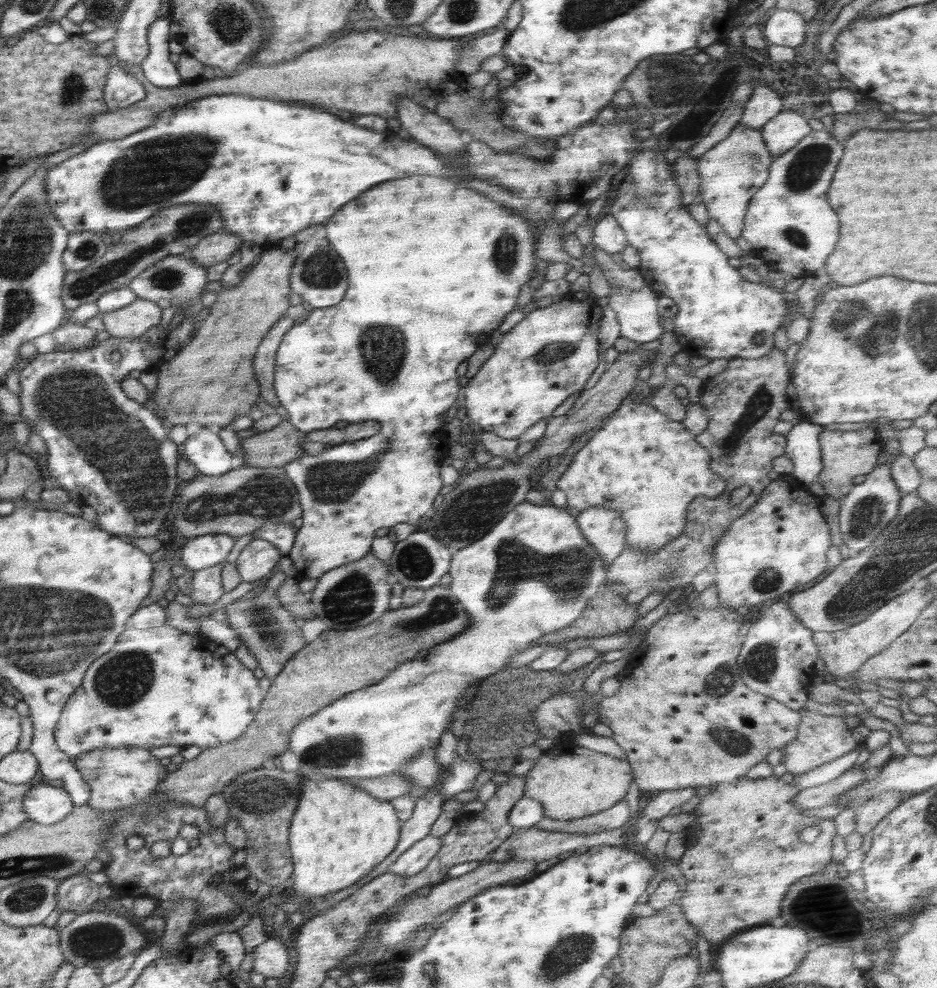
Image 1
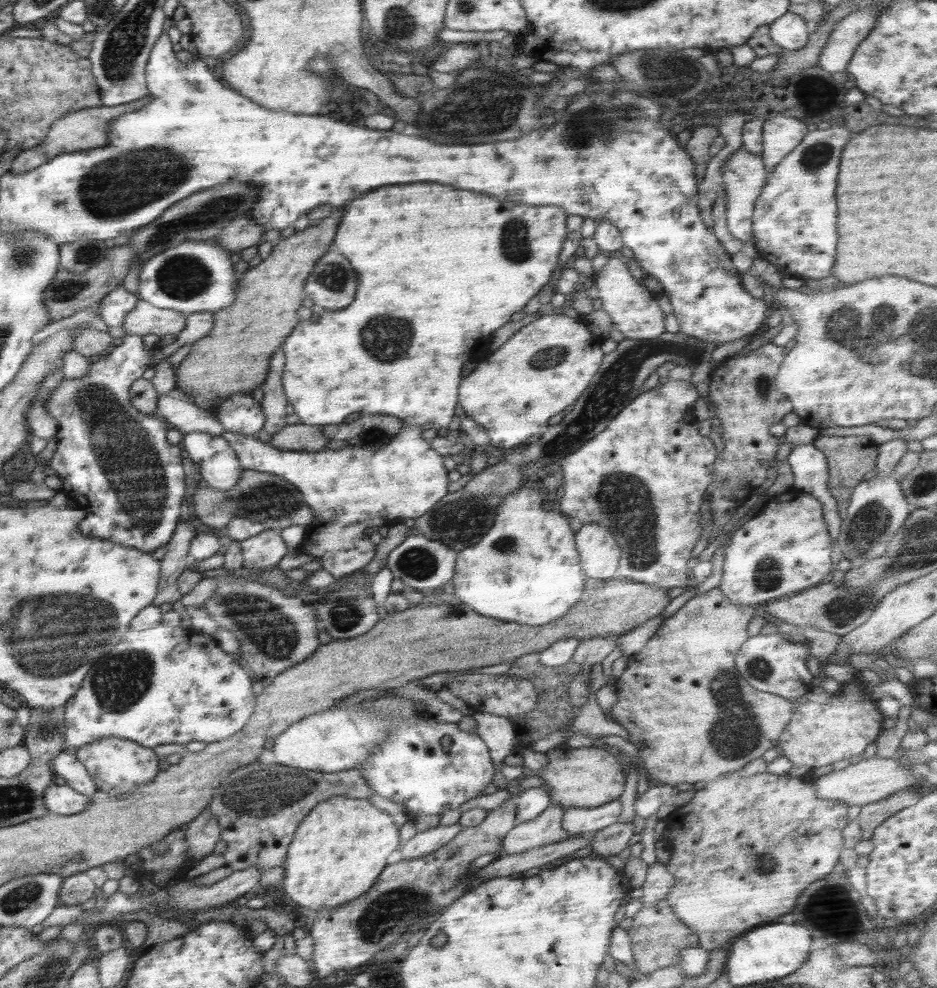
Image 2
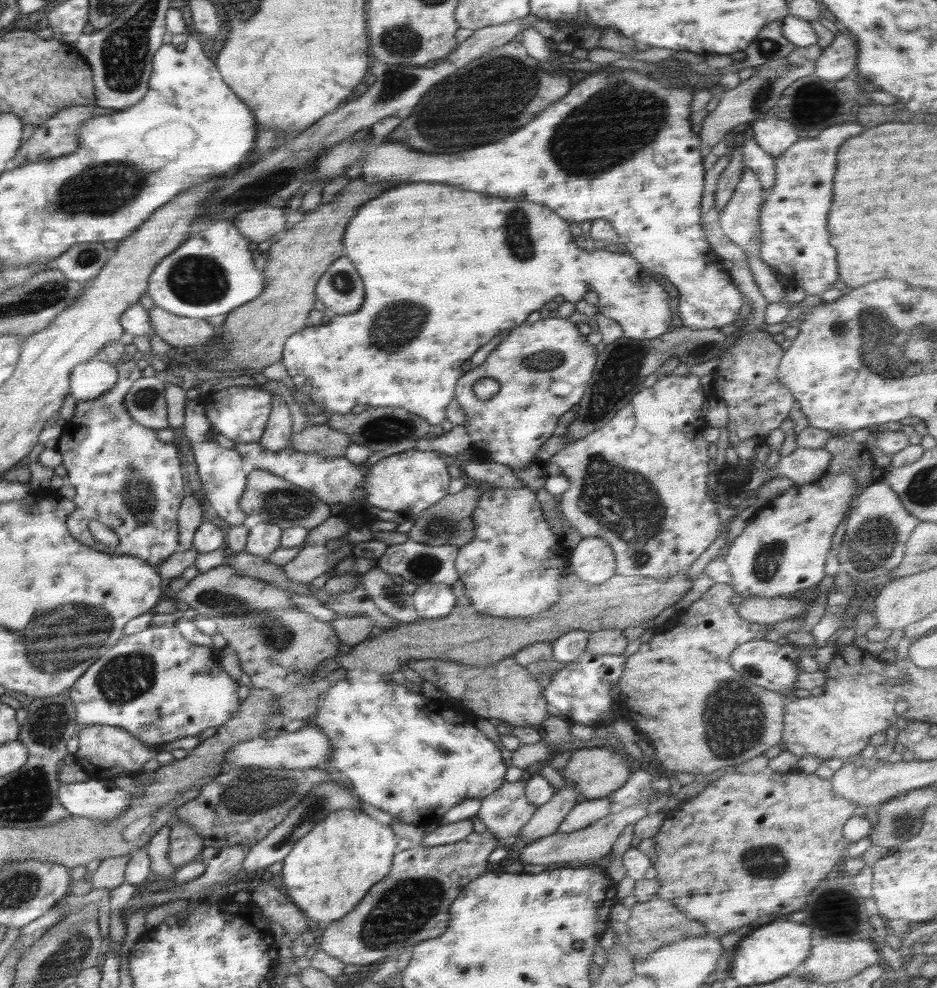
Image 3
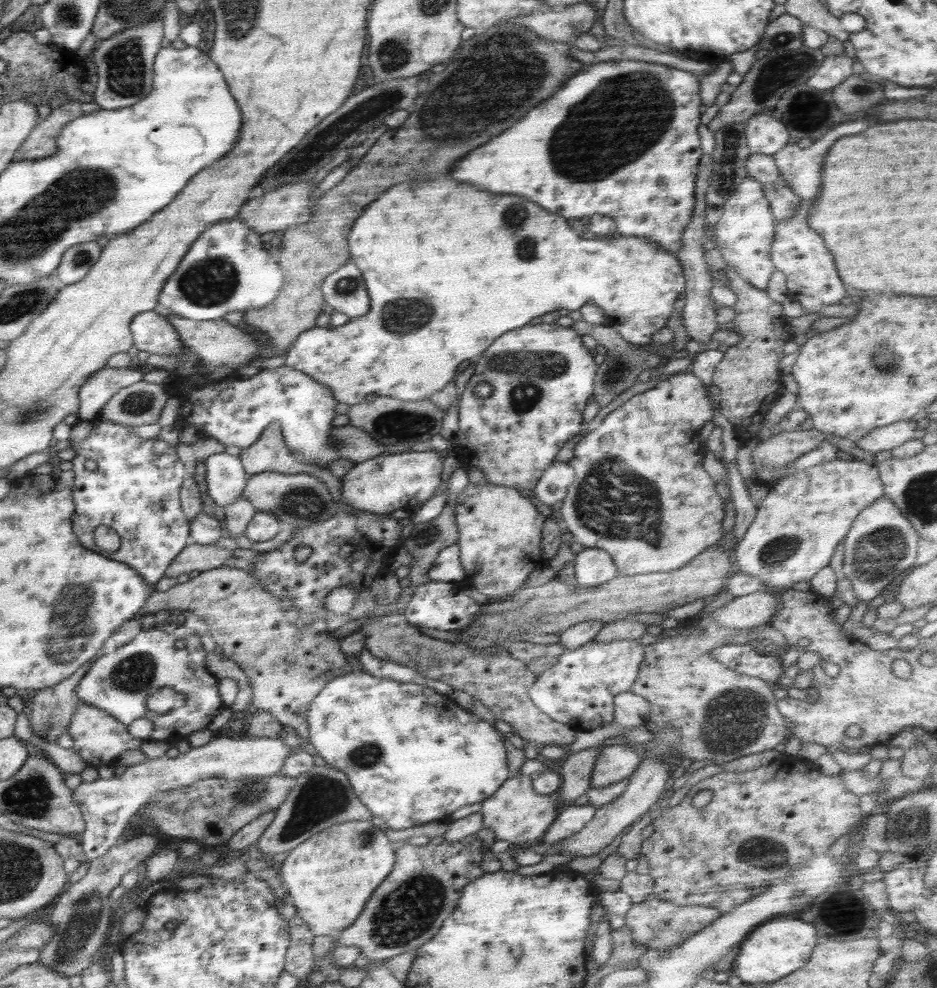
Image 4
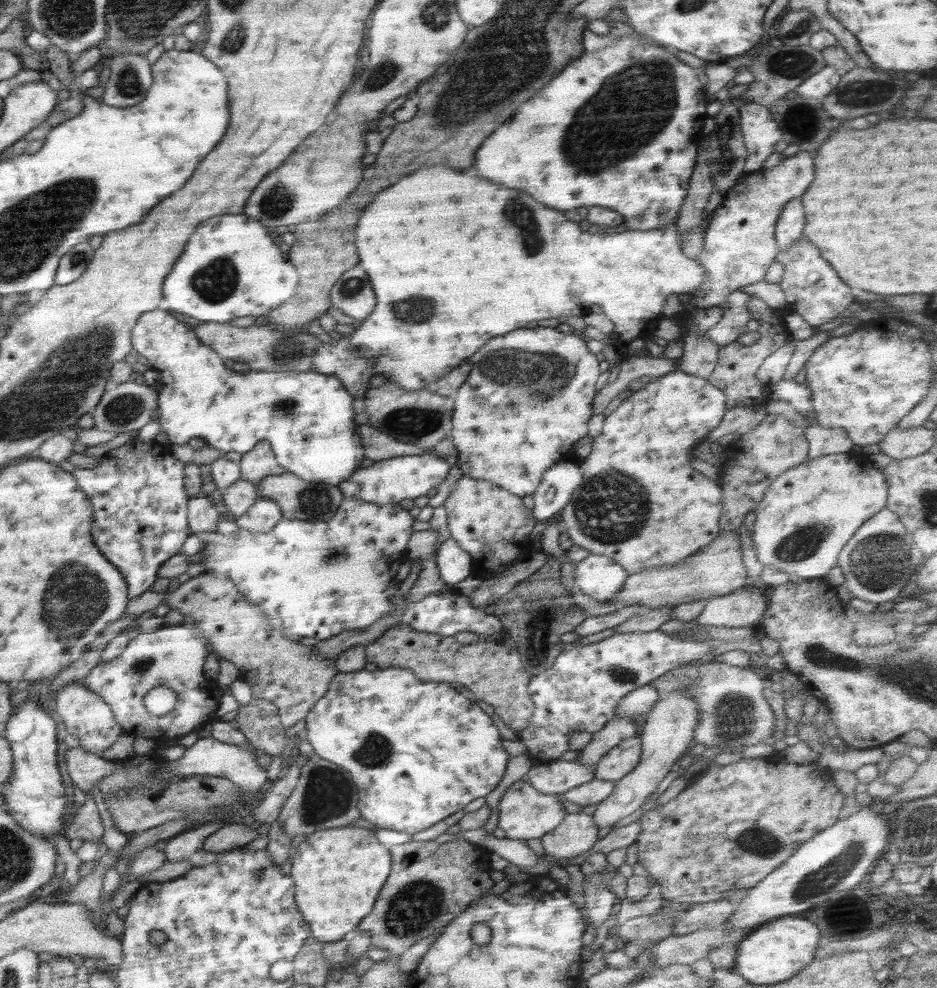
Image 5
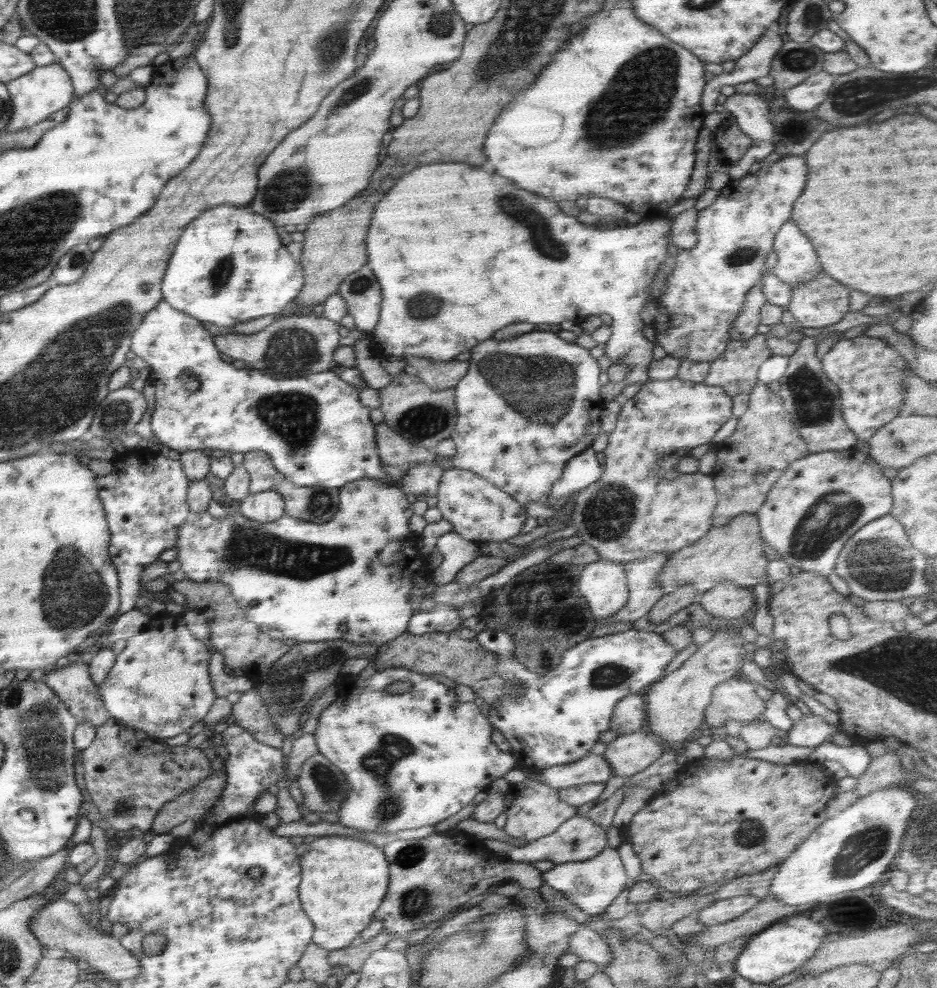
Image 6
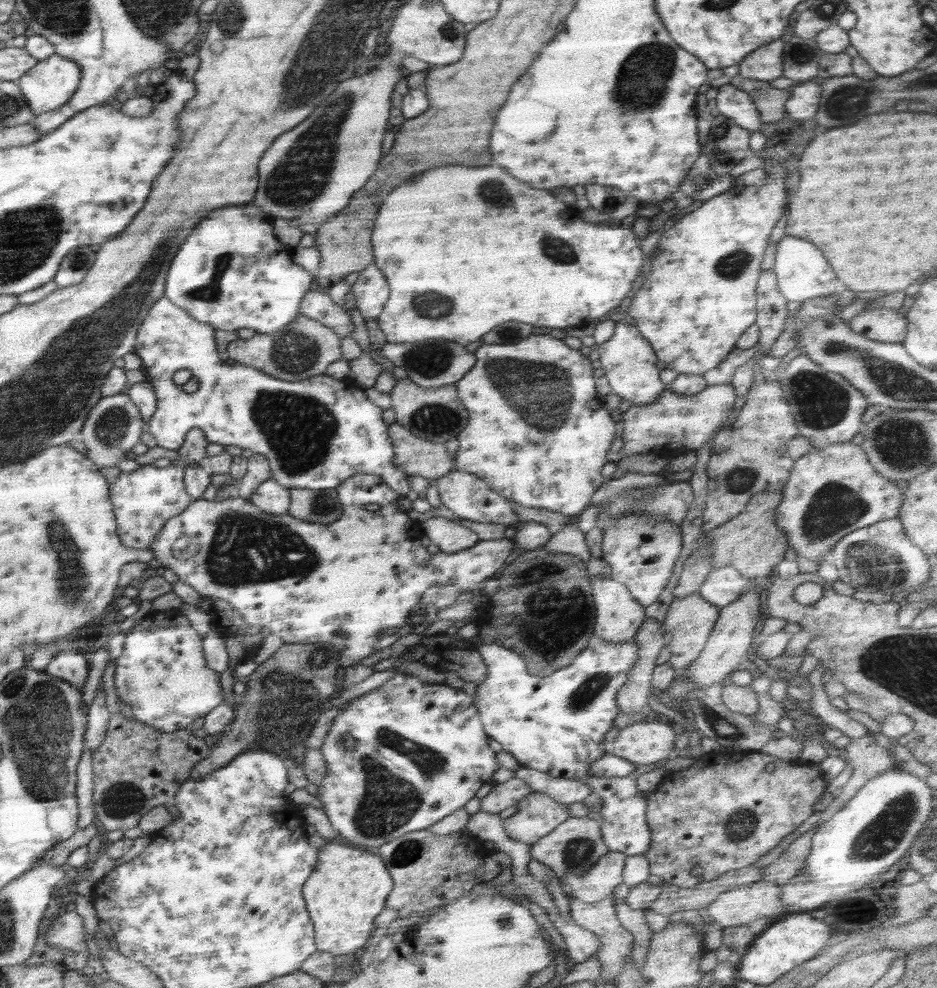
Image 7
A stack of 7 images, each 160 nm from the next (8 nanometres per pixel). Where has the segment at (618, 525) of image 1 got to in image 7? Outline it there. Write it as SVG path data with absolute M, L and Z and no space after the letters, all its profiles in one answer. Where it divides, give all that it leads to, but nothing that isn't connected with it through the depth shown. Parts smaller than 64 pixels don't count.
M594 577L590 579L593 603L595 604L595 627L593 640L605 640L613 643L621 643L634 638L641 624L646 619L644 609L632 598L630 591L620 581L610 577Z

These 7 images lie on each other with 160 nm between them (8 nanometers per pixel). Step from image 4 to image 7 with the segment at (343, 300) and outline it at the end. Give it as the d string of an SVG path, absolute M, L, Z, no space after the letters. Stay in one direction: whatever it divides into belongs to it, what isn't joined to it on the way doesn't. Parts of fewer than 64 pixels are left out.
M376 266L362 269L351 287L356 308L364 319L378 319L390 296L390 286Z

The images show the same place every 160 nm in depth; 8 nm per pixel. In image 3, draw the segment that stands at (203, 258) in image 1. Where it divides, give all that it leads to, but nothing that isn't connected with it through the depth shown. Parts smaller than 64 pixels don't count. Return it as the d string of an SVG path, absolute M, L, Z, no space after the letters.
M288 205L257 206L246 210L233 218L233 223L251 242L264 242L269 240L275 233L286 227L286 213Z

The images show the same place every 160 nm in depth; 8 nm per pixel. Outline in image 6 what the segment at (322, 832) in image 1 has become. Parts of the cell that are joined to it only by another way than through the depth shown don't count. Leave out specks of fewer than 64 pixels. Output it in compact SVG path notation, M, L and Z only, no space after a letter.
M326 835L312 841L299 861L302 868L299 899L301 907L314 925L311 942L329 951L356 943L357 936L373 921L372 914L387 895L389 868L382 848L354 837Z

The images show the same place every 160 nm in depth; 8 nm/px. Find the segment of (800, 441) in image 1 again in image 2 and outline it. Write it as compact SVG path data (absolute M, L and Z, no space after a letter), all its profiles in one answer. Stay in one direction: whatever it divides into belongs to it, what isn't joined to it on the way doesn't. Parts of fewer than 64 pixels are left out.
M813 443L796 445L787 457L794 474L794 491L815 496L822 505L829 536L834 543L840 536L842 518L837 509L837 500L827 487L829 466L827 458Z

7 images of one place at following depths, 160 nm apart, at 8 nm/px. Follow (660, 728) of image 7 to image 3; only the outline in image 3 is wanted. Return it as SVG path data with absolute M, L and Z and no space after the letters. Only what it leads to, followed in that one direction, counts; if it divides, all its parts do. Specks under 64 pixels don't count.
M608 746L588 748L578 750L572 753L568 764L562 768L560 775L564 777L566 785L574 785L580 796L584 796L586 801L608 797L609 794L620 789L627 783L631 775L631 760L623 755L618 754Z

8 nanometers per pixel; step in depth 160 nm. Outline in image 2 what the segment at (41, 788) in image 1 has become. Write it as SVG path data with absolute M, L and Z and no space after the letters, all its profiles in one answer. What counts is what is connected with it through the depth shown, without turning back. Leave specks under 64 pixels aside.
M66 784L52 785L43 793L44 807L56 815L76 815L84 812L92 802L91 796L78 793Z

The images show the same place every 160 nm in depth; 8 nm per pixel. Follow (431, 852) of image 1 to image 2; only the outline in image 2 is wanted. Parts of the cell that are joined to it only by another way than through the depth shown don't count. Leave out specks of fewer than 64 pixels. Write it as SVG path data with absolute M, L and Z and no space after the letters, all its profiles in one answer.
M457 823L452 826L434 827L424 832L416 833L416 835L403 843L402 858L403 860L411 860L414 858L422 858L440 847L449 843L463 827Z

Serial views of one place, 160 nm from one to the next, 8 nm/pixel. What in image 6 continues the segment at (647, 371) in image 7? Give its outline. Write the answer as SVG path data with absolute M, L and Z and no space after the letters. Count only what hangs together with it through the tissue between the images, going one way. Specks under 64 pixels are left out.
M428 164L422 168L416 168L416 170L408 172L406 176L402 176L396 182L396 186L380 200L380 204L376 206L370 230L368 230L368 238L366 238L365 251L368 256L368 266L372 268L372 272L378 278L382 288L380 318L369 340L373 353L379 358L419 356L419 358L433 358L433 360L450 360L466 350L473 349L484 340L489 340L494 332L498 332L500 328L514 324L514 322L560 325L564 321L573 321L576 325L580 325L589 316L604 313L612 317L611 336L606 342L605 355L614 364L630 366L630 371L624 379L627 385L636 383L645 385L648 381L652 381L647 370L649 364L654 360L652 350L654 350L655 344L643 336L645 323L641 320L640 312L646 304L647 297L651 296L650 285L654 282L654 276L662 262L666 260L667 244L672 227L673 218L664 216L623 228L614 228L614 230L598 230L593 225L585 225L576 218L560 212L560 208L554 200L548 200L544 196L536 196L532 192L516 188L510 180L504 180L498 174L488 174L488 172L468 166L468 164Z

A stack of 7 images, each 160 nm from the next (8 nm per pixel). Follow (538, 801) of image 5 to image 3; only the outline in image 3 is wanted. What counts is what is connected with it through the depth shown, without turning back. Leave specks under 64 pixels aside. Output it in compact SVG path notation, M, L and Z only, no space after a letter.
M505 782L505 784L492 794L483 798L482 807L477 814L477 818L484 823L488 832L491 832L498 840L499 844L505 848L519 841L519 830L528 824L528 820L538 810L536 805L528 802L525 795L525 784L523 782Z

